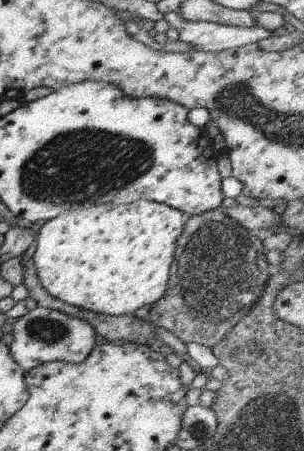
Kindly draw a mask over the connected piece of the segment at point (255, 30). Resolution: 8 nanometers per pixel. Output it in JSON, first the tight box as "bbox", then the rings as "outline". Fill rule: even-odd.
{"bbox":[179,21,274,53],"outline":[[[189,21],[179,31],[179,40],[191,44],[195,51],[214,53],[250,45],[272,36],[274,31],[263,27],[237,28],[211,21]]]}

